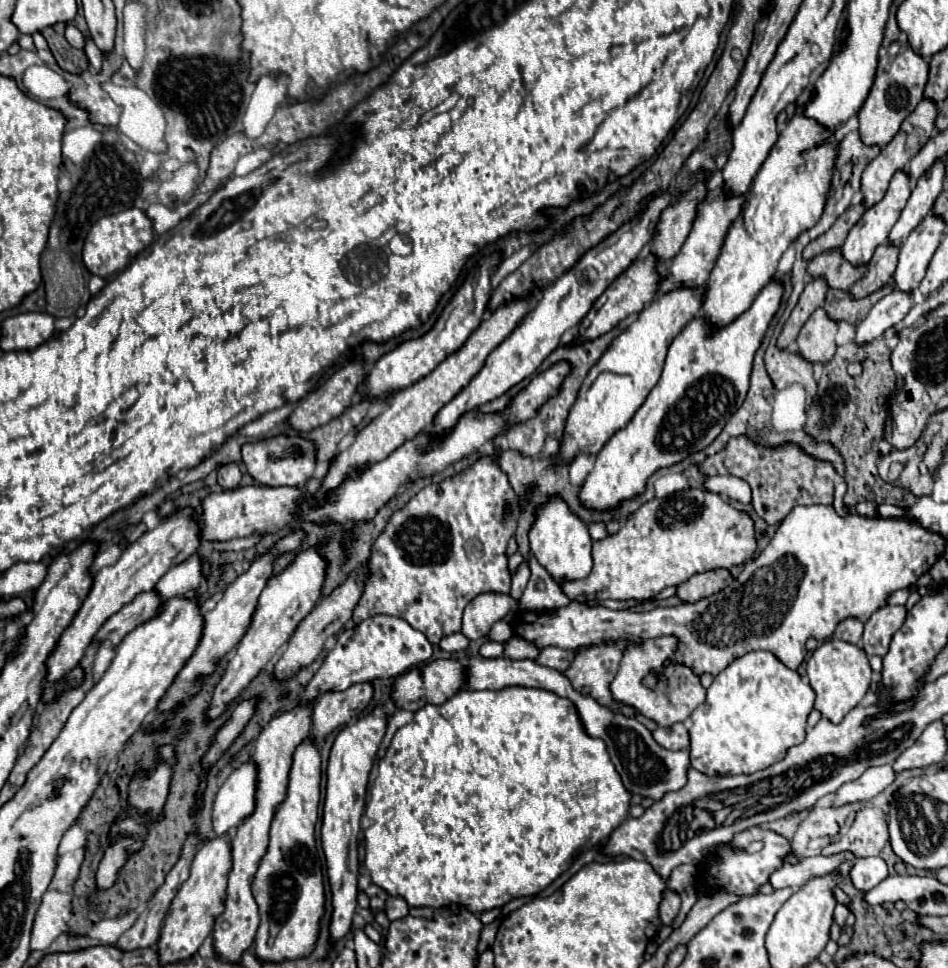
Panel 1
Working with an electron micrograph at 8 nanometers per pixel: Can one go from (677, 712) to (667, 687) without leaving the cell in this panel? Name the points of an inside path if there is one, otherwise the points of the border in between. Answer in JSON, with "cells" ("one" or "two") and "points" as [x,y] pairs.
{"cells":"one","points":[[678,712]]}

